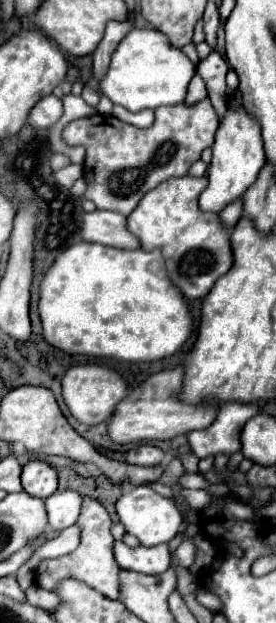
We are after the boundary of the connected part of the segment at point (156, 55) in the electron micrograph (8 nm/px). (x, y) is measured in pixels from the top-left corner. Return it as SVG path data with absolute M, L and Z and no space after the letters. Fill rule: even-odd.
M134 27L114 51L104 79L98 81L98 89L114 105L120 105L128 111L156 109L160 105L182 103L186 97L186 87L194 73L196 67L188 61L188 57L180 49L168 43L166 35L162 35L156 29ZM162 101L174 101L174 103L162 103Z

